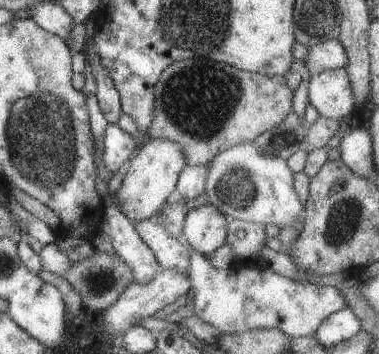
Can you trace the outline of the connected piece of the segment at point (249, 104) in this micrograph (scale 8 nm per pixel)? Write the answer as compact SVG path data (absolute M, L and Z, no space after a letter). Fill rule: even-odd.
M194 57L174 61L162 70L153 86L153 93L153 119L147 127L143 144L150 139L176 142L183 150L186 166L206 165L222 151L253 141L259 134L279 125L292 111L293 90L286 85L285 74L266 76L210 60L194 60Z

